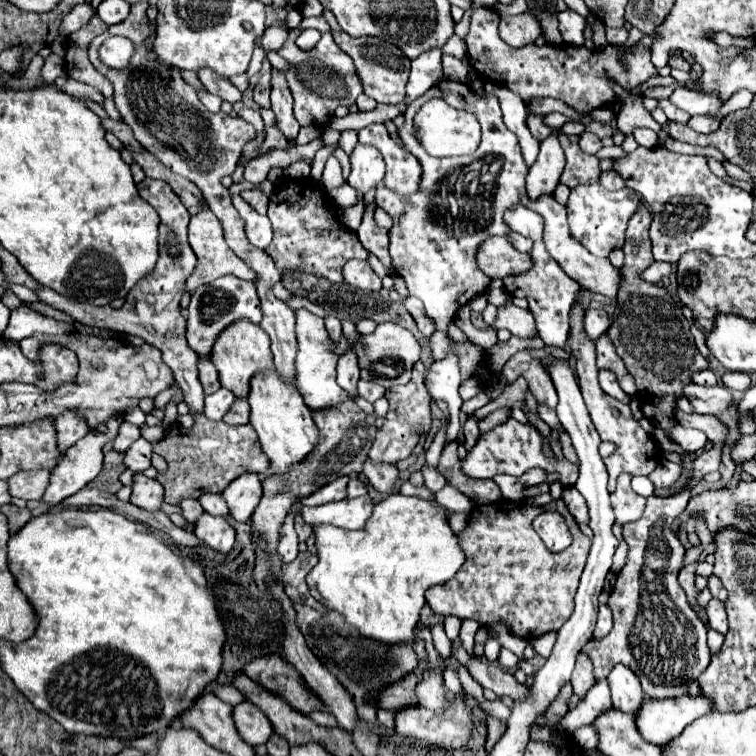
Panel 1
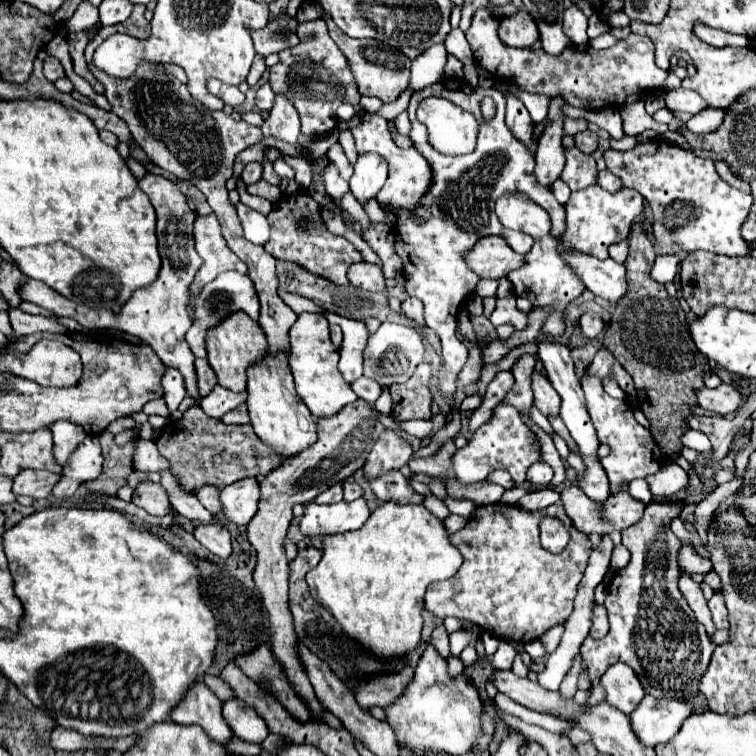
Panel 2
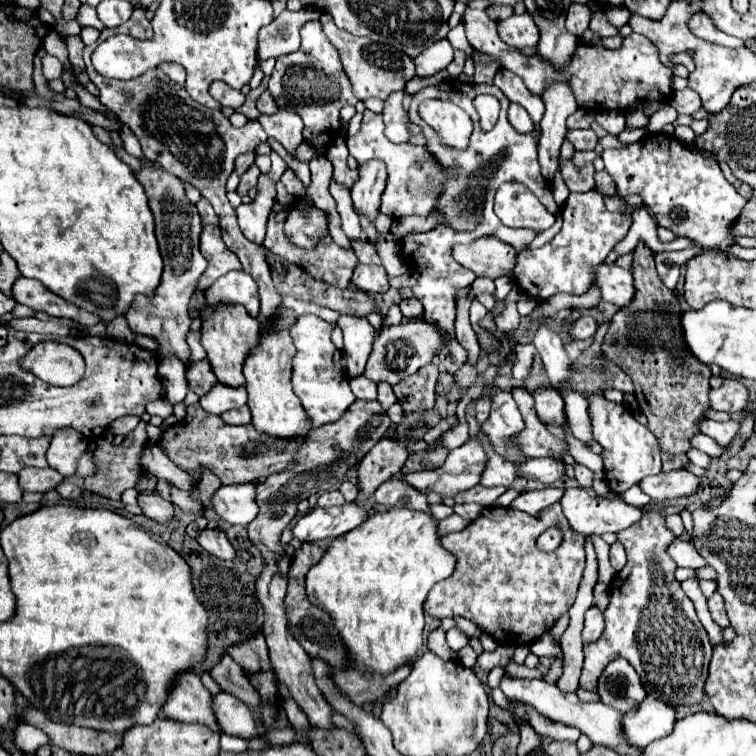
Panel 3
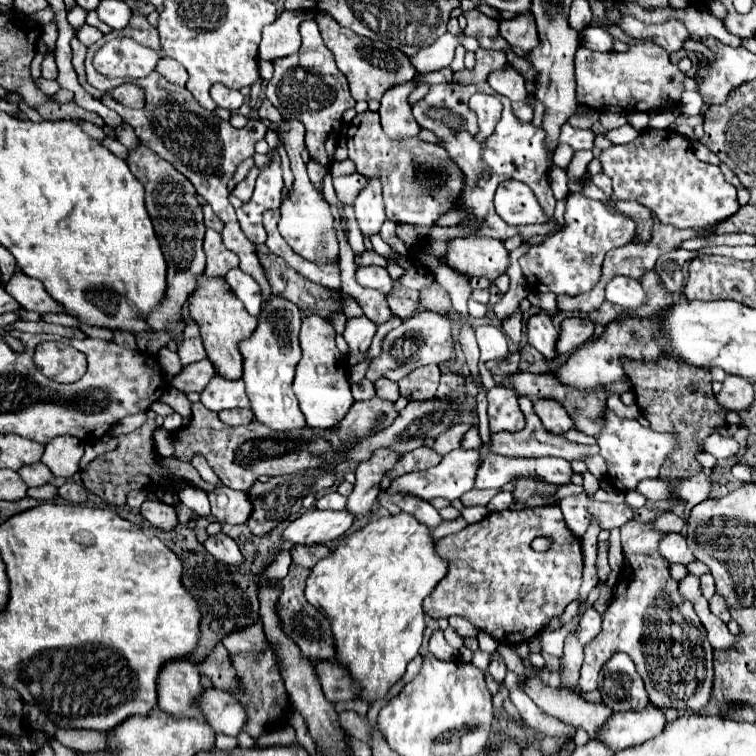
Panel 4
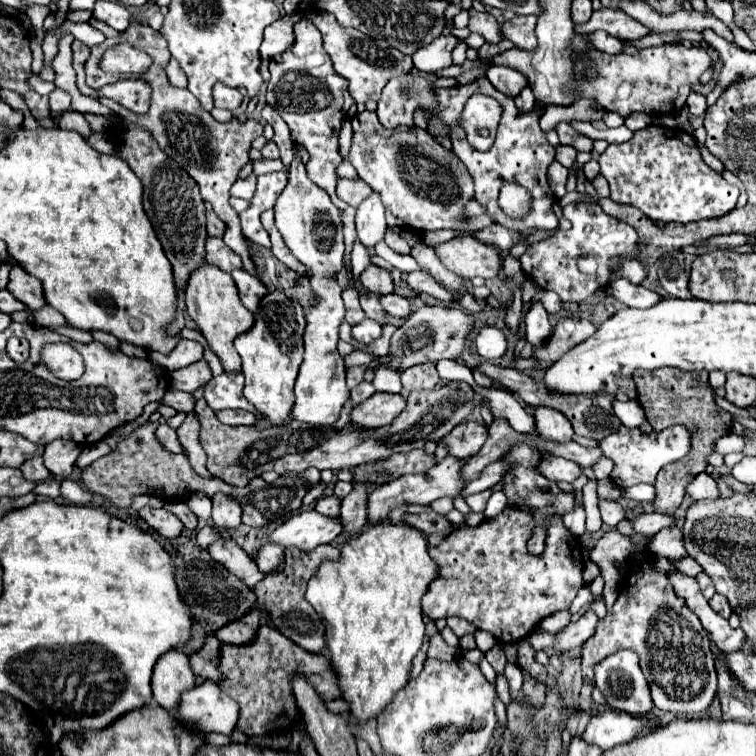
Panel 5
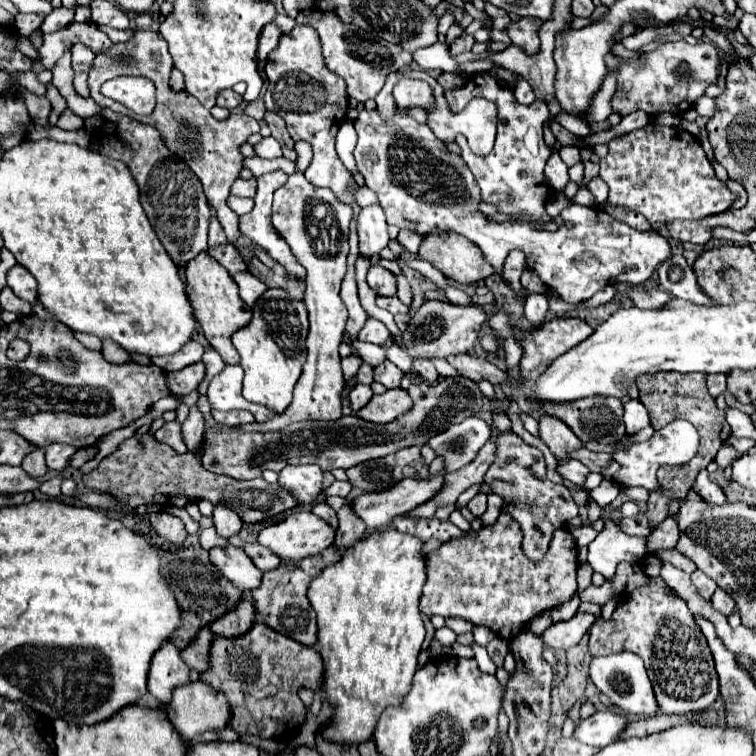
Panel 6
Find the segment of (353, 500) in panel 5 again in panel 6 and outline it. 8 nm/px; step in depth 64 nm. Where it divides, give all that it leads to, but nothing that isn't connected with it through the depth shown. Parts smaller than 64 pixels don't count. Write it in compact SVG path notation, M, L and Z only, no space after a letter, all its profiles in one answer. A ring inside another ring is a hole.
M350 502L344 504L344 506L338 510L338 520L340 520L340 526L338 526L338 532L336 532L334 548L352 546L356 540L360 540L360 538L364 536L366 524L354 514Z

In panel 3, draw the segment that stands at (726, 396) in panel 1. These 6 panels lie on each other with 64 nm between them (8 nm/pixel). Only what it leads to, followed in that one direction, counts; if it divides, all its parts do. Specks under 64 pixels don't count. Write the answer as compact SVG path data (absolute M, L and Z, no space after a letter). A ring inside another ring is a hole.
M724 380L724 384L718 390L710 390L710 406L712 410L722 412L742 412L748 406L748 390L738 380Z

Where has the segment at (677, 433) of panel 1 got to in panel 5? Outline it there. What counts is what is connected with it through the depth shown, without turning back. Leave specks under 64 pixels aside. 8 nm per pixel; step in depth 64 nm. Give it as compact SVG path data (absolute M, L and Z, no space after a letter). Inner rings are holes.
M733 433L725 434L718 438L718 442L714 442L714 450L722 456L726 456L730 452L742 452L742 446L744 446L744 438Z

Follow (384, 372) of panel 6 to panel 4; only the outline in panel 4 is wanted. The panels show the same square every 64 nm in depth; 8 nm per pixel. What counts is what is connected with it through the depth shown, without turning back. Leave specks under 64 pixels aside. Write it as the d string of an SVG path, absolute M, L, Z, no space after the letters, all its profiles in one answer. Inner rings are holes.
M380 378L378 382L376 382L376 394L380 396L380 398L384 398L384 400L388 400L388 402L396 402L398 400L398 384L396 382L390 382L390 380L386 380L386 378Z

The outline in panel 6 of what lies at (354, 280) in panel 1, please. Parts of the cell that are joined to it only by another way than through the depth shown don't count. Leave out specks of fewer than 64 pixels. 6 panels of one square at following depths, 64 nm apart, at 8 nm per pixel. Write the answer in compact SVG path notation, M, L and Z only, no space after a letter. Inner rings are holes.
M374 264L368 270L366 282L378 296L394 296L396 294L396 278L394 278L394 274L388 272L386 268L378 266L378 264Z

